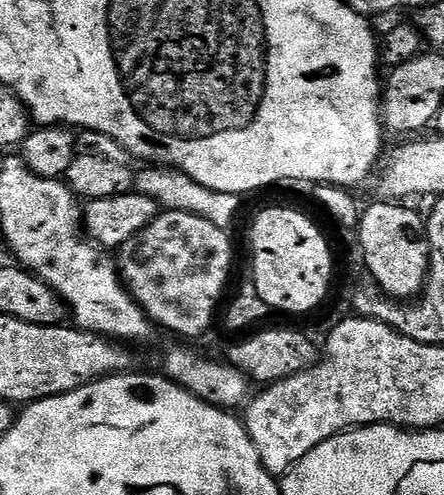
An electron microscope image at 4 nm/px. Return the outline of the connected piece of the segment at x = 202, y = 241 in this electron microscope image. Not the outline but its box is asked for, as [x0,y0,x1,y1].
[119,212,233,339]

